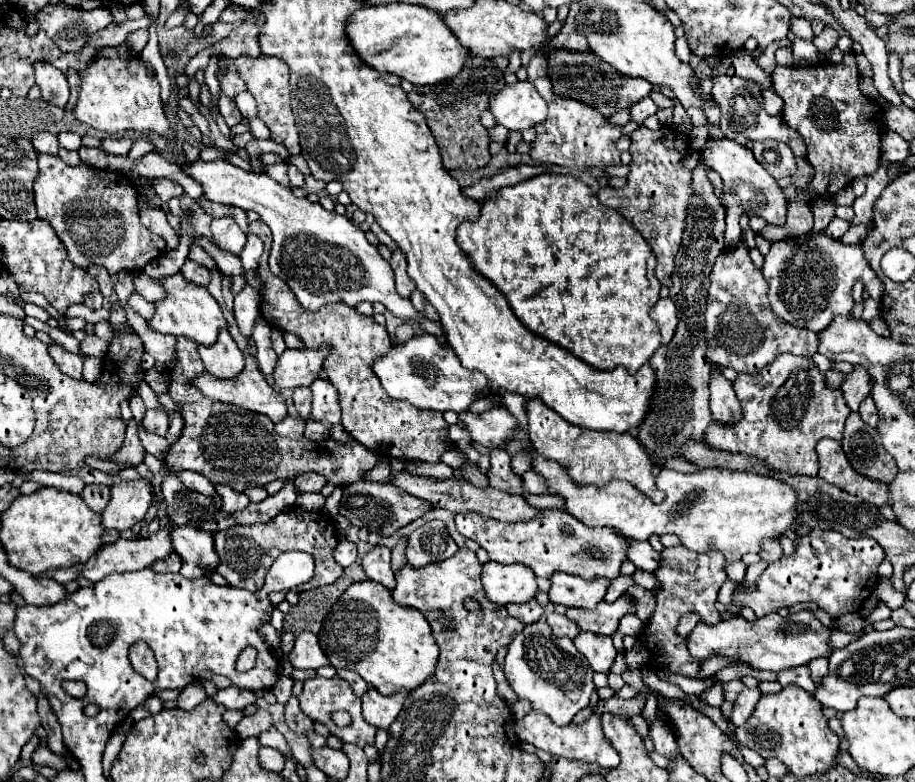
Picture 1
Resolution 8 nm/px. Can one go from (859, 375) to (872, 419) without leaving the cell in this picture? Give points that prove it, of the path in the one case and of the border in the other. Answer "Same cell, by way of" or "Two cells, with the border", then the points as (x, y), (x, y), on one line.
Two cells, with the border (859, 412), (860, 403), (869, 394), (871, 394)

